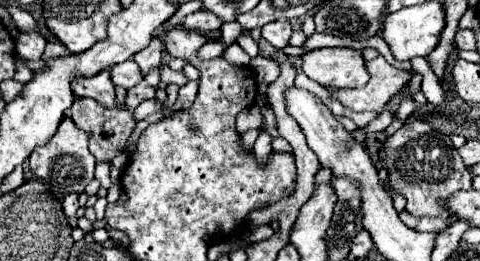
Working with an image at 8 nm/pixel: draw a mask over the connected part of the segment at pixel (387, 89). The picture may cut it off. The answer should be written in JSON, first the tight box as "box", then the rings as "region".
{"box":[328,54,412,112],"region":[[[380,54],[374,60],[366,62],[366,70],[370,74],[370,80],[364,88],[354,88],[354,90],[330,88],[328,90],[332,98],[336,98],[342,106],[346,106],[352,112],[362,112],[362,110],[380,112],[386,106],[386,102],[396,92],[400,92],[400,88],[412,78],[408,70],[398,70],[390,66]]]}

